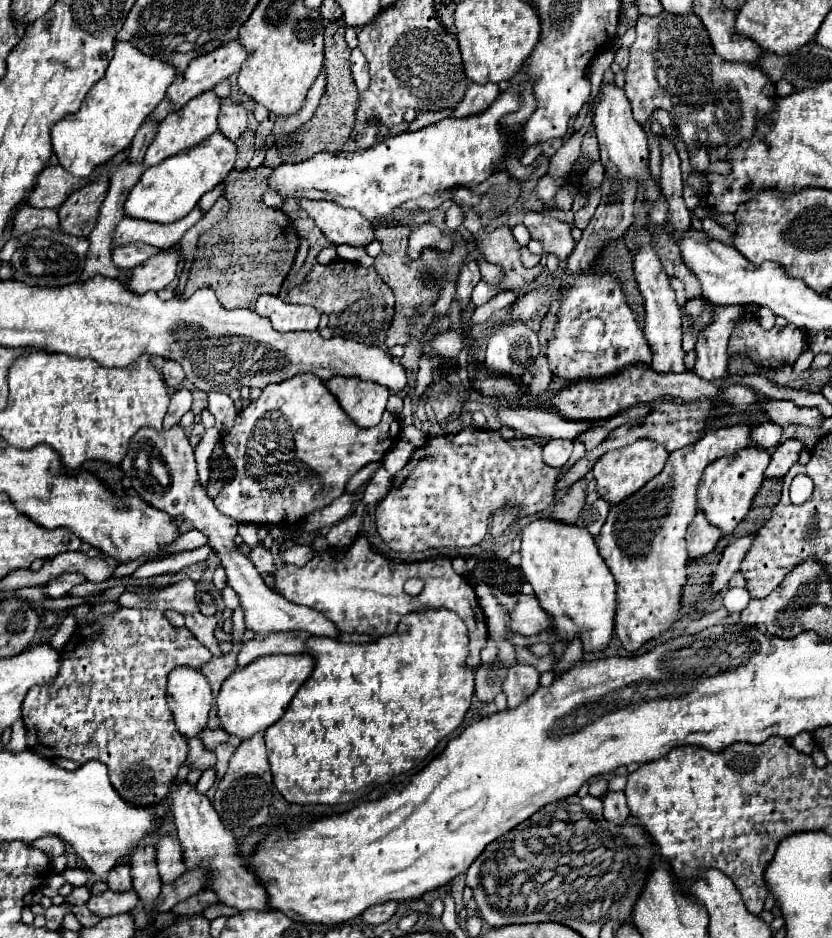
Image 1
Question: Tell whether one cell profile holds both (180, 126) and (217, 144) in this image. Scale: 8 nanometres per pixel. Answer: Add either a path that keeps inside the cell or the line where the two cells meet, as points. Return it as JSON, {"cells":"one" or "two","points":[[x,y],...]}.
{"cells":"two","points":[[147,168],[161,163],[168,157],[173,157],[182,151],[188,150],[190,147],[199,145],[219,130]]}

